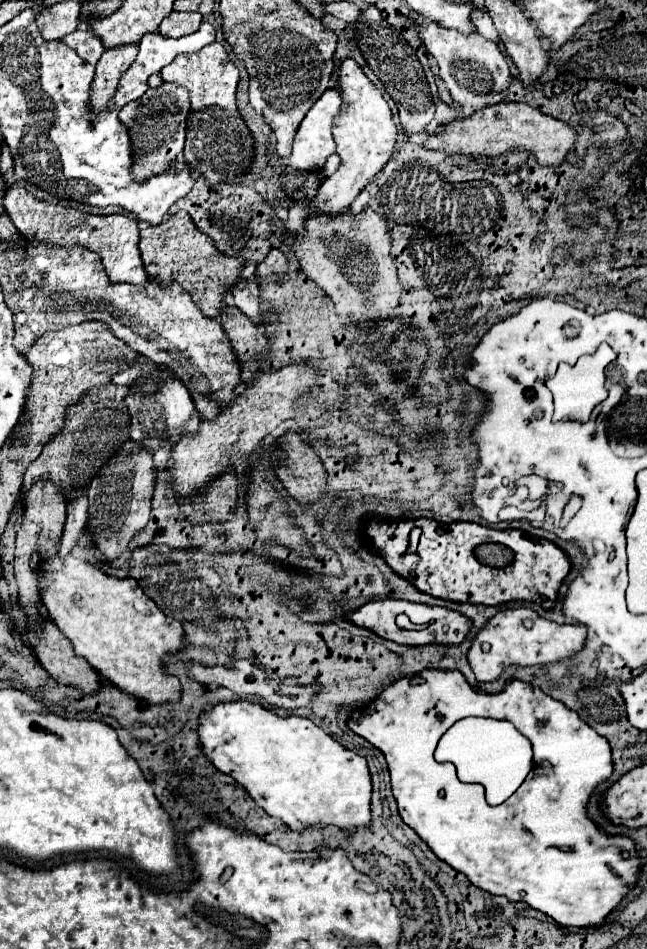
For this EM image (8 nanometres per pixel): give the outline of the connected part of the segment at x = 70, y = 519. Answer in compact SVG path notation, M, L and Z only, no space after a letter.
M83 494L83 496L71 500L71 504L67 506L67 524L65 524L63 540L59 546L59 558L61 560L65 560L65 556L77 544L77 540L85 528L85 522L87 522L87 496Z

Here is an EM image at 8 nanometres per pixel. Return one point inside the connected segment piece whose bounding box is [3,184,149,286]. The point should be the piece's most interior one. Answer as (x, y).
(114, 238)

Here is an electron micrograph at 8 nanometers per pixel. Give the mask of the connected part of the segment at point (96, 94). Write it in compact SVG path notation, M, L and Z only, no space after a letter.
M119 46L105 50L95 66L95 78L89 92L89 108L105 110L113 94L117 92L119 80L129 70L137 56L137 46Z

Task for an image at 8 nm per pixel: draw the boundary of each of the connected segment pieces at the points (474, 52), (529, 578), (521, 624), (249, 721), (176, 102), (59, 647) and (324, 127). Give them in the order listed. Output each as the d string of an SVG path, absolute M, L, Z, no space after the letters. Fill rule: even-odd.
M417 18L419 24L419 38L425 44L427 52L437 60L439 64L439 76L447 84L451 98L459 106L469 106L473 112L485 110L485 106L493 106L497 102L505 102L505 90L511 84L511 72L507 66L505 54L499 50L499 46L479 34L463 36L457 30L447 30L437 26L429 18Z
M429 518L411 520L411 528L413 526L421 528L423 532L415 554L407 552L409 522L387 524L381 520L371 520L367 524L367 534L371 538L373 550L385 558L393 572L409 580L421 592L431 594L435 598L485 606L499 606L511 600L525 600L541 604L545 610L551 610L555 606L561 582L571 572L569 556L555 542L529 536L523 530L493 530L473 522L439 524ZM481 544L503 544L513 550L515 558L505 568L481 564L475 556L475 550Z
M531 608L503 610L495 614L487 622L487 626L475 636L467 652L467 658L479 682L495 682L501 676L501 672L509 666L543 666L567 660L585 646L585 640L587 640L585 626L555 624L551 620L539 618L537 612L533 612ZM525 620L531 620L533 626L527 628Z
M237 700L217 704L213 710L201 716L199 738L207 758L215 768L233 776L251 798L267 810L269 816L283 820L291 830L303 832L311 826L329 824L341 830L351 826L369 826L371 824L371 776L363 756L337 744L327 732L315 726L309 718L287 716L281 718L261 704Z
M163 82L159 88L149 88L141 98L137 98L137 102L129 102L119 110L119 120L127 126L131 138L131 174L135 182L145 182L151 176L165 172L171 162L183 152L187 114L189 92L183 86L169 82Z
M47 620L39 638L31 632L27 636L43 668L65 686L77 686L83 694L93 694L101 686L101 676L85 662L85 658L75 656L71 642L57 630L57 626Z
M331 88L331 90L323 92L323 96L311 106L307 116L303 118L303 122L301 122L297 134L295 134L291 158L279 160L281 166L295 168L295 170L309 170L309 172L317 172L317 170L323 168L327 156L331 156L335 152L335 142L333 142L331 128L333 128L333 118L337 118L337 114L341 112L341 104L343 104L341 102L341 90Z

